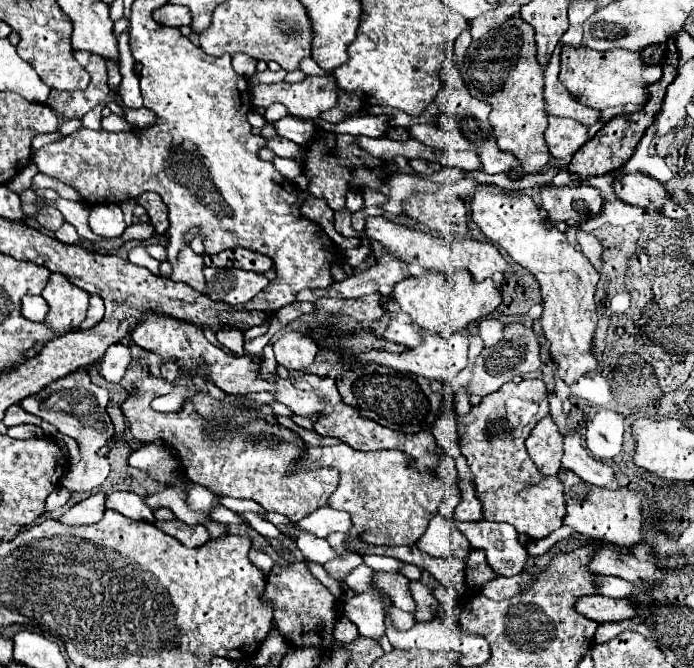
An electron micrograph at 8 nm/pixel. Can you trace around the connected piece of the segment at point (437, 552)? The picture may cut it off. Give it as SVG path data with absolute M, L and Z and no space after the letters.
M440 512L432 514L430 522L428 522L428 530L424 532L424 536L416 542L418 550L434 556L434 558L468 558L470 552L470 544L466 540L466 536L452 526L448 520L442 518Z

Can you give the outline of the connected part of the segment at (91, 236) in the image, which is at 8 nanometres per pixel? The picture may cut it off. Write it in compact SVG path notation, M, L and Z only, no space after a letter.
M36 190L40 196L44 196L46 200L54 200L58 204L58 210L64 214L64 218L76 226L78 234L82 240L90 240L90 242L96 242L96 240L102 240L98 234L92 232L92 228L88 226L88 214L90 214L90 206L84 204L84 202L72 202L72 200L62 200L56 196L54 190Z

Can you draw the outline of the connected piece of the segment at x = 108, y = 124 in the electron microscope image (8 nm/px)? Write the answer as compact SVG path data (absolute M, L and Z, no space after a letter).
M110 114L110 116L102 118L102 130L106 130L106 132L122 132L122 130L130 130L130 128L132 126L122 116Z

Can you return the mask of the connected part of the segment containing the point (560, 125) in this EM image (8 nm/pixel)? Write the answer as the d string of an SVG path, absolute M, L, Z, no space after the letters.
M548 118L548 130L546 130L546 144L550 148L550 154L560 160L572 160L572 156L580 150L580 146L588 140L588 130L580 122L572 118Z

